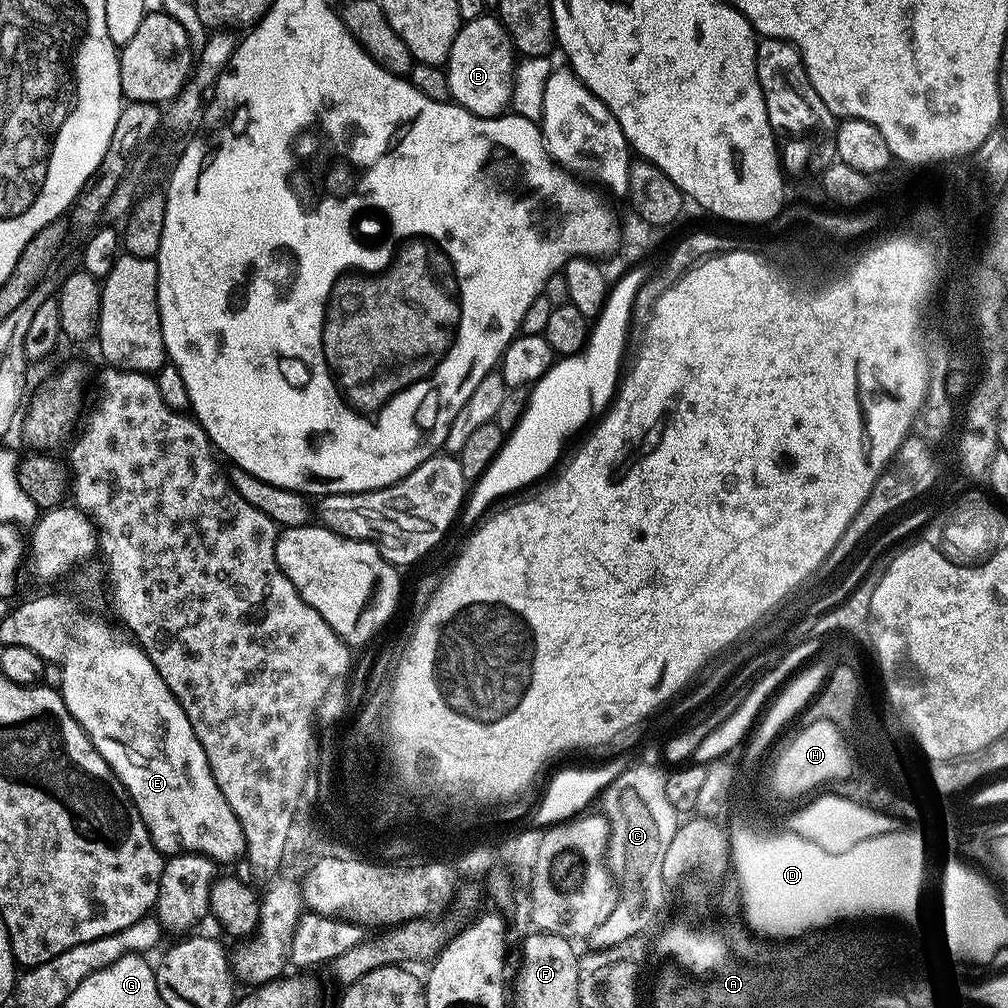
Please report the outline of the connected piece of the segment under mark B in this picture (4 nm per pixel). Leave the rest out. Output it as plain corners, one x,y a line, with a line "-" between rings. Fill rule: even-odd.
485,14
463,21
446,61
452,100
475,116
507,113
512,102
512,79
517,63
518,53
512,47
508,31
495,15

